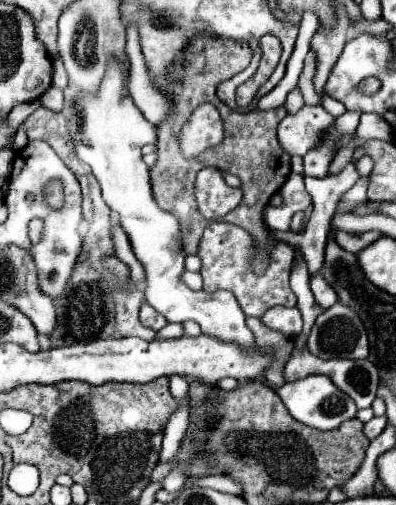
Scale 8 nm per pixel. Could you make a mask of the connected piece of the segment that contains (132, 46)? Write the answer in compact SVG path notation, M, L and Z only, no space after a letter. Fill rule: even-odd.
M130 24L126 28L126 56L130 62L130 96L134 98L134 104L142 110L142 114L158 126L168 118L168 98L162 96L158 90L154 90L148 66L144 62L144 54L140 50L140 32L136 24Z

